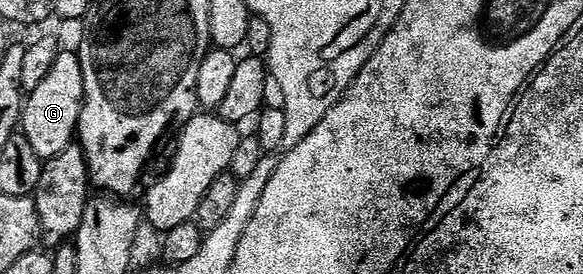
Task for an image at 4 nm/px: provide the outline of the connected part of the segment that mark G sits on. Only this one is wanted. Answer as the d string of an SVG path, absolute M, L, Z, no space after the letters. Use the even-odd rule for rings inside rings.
M59 50L52 69L48 69L48 77L44 77L44 81L40 81L40 85L29 92L20 120L21 134L25 135L28 145L36 149L43 161L55 159L65 147L75 142L83 97L84 73L80 69L77 54L73 50Z

